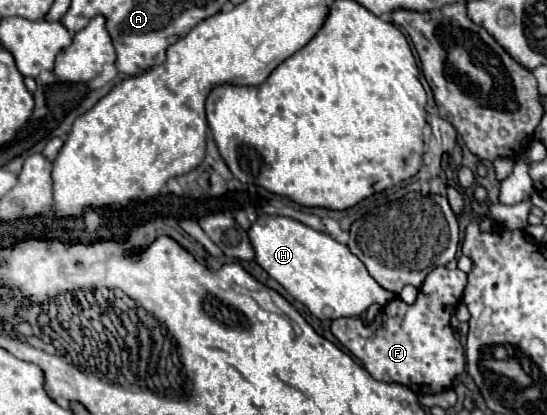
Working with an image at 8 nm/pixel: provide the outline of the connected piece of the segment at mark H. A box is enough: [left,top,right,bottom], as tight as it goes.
[248,215,396,320]

